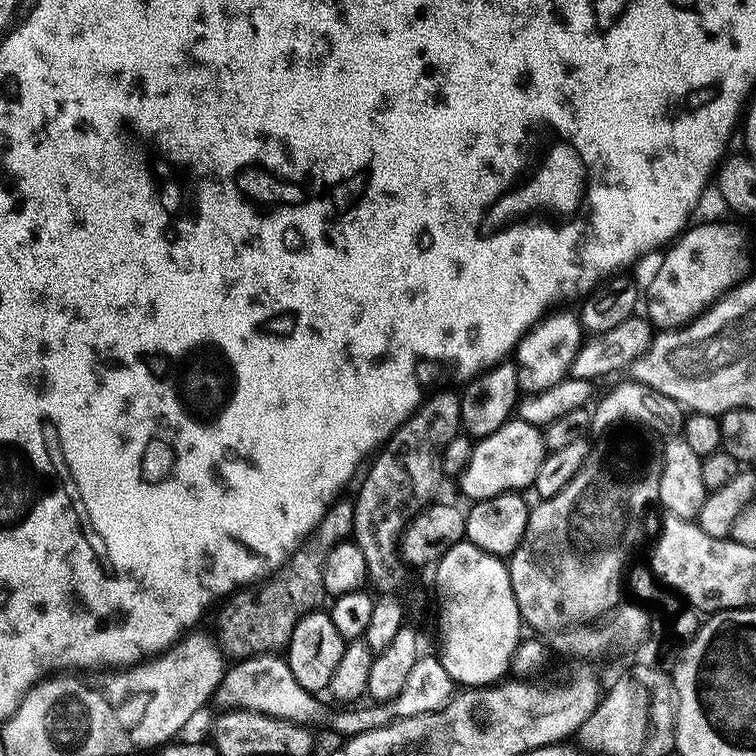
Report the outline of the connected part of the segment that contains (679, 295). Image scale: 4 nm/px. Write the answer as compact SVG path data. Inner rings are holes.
M695 224L685 228L667 245L656 273L648 280L646 316L657 329L684 327L686 321L701 316L705 308L709 308L730 289L747 280L753 271L748 236L738 225ZM680 308L684 308L683 318L680 317Z

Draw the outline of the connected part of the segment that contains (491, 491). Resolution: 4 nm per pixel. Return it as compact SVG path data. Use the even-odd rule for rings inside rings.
M513 418L507 420L494 434L479 437L472 445L469 462L458 477L469 501L494 498L503 492L520 492L531 489L538 478L538 466L542 466L546 449L544 434L530 422Z

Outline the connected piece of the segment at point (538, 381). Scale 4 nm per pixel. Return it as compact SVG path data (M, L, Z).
M556 310L545 315L544 319L538 321L516 345L514 363L521 393L531 394L550 390L550 386L562 382L571 373L572 363L580 345L586 339L586 333L580 327L580 317L575 311L560 311L564 310Z

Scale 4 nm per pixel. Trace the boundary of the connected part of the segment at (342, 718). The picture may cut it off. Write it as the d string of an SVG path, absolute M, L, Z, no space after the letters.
M422 654L409 671L398 698L376 702L373 704L360 704L346 706L338 712L333 711L328 718L328 726L340 733L343 738L368 733L370 730L380 729L391 724L394 719L412 717L418 714L437 712L442 706L448 704L456 690L456 683L450 679L446 668L440 663L439 657L432 654Z

